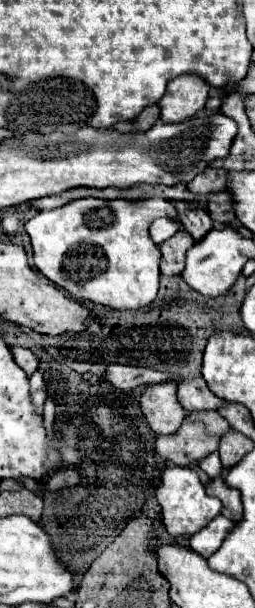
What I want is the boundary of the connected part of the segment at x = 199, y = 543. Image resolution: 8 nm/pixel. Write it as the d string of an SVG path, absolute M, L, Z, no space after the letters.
M220 514L208 526L204 526L198 534L194 534L190 538L192 550L198 552L204 558L210 558L220 548L220 544L224 542L224 538L232 530L232 526L234 526L234 522L230 518L226 518L226 516Z

